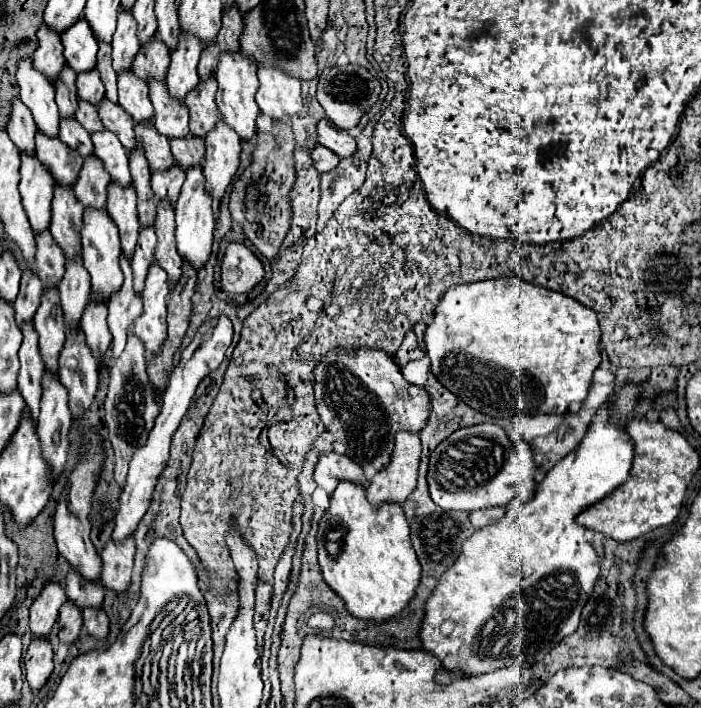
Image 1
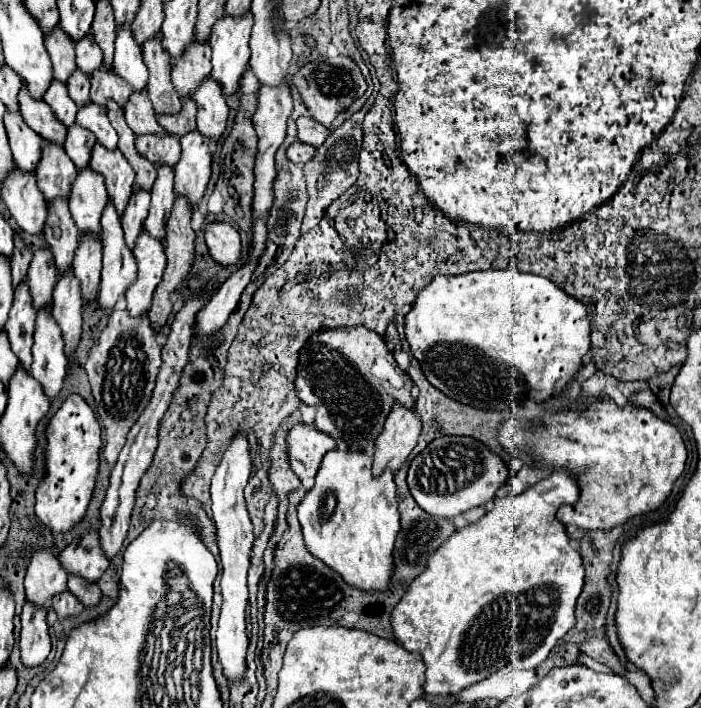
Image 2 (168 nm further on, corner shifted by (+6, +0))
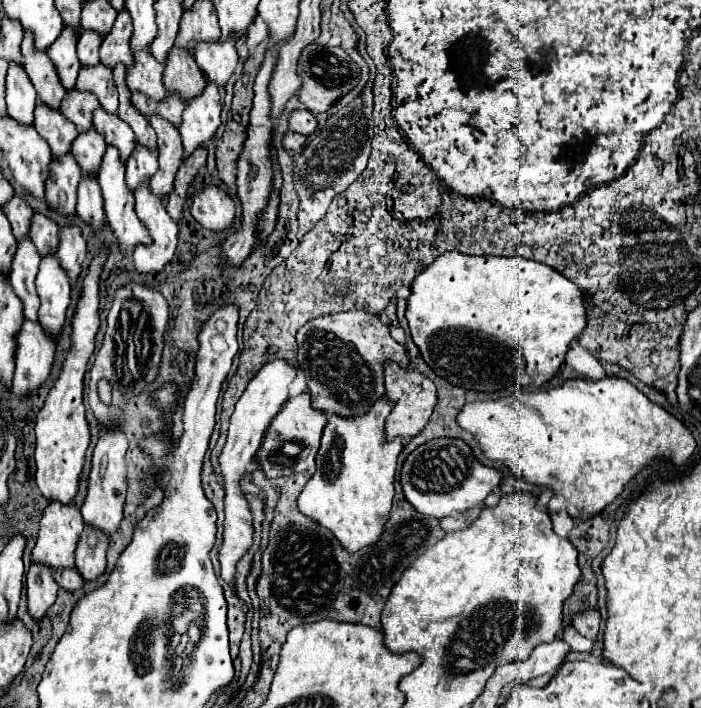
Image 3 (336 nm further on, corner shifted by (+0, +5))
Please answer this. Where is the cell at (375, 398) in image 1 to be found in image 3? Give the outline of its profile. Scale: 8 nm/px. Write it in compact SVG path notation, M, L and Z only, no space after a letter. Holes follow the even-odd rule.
M344 311L336 315L324 315L308 321L304 327L300 327L298 335L298 367L306 377L310 395L312 395L312 405L314 409L322 413L338 413L340 417L358 417L374 405L374 401L382 399L386 389L384 389L384 363L386 361L396 361L404 369L410 367L410 361L406 357L406 349L398 345L392 335L390 327L380 321L378 315L370 315L366 311Z

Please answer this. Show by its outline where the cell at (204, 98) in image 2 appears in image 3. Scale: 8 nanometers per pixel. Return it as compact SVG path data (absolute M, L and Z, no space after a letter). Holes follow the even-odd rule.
M234 41L200 43L194 49L194 59L202 69L206 81L214 81L218 89L222 89L228 83L238 63Z

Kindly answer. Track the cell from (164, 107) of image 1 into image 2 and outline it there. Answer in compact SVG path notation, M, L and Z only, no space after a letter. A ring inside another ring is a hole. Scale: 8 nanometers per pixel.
M158 32L152 40L144 42L144 62L150 72L148 94L156 112L168 110L170 114L180 110L180 96L170 80L172 58L162 46L162 32Z

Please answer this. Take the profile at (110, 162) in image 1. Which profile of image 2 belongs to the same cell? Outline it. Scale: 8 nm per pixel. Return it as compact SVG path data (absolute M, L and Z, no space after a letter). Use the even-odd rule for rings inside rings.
M88 102L84 106L78 108L78 114L76 114L76 122L84 128L88 128L90 132L94 132L96 140L98 142L104 142L104 146L108 148L116 148L116 142L118 142L118 134L116 130L112 128L112 124L108 122L108 116L106 116L106 110L104 106L96 104L96 102Z

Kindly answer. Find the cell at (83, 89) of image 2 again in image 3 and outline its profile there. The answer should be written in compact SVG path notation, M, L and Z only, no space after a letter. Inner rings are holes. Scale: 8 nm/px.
M82 31L82 37L78 39L78 59L80 65L98 65L98 49L100 49L102 37L94 31Z

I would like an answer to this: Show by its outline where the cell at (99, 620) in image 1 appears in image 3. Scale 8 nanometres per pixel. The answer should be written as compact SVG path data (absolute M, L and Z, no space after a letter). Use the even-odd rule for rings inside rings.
M84 527L76 547L76 569L84 581L94 581L106 571L106 547L108 537L104 533L92 527ZM90 537L94 537L92 543Z

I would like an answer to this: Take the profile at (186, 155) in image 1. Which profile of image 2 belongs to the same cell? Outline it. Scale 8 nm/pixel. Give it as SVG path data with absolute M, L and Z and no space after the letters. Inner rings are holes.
M182 98L182 110L176 114L160 114L158 122L164 130L172 130L172 134L180 136L188 130L196 128L196 102L192 98Z

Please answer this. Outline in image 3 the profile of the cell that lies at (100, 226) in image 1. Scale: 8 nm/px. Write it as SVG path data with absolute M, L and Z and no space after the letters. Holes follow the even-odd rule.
M90 129L84 135L78 135L72 145L72 153L74 153L74 159L78 161L80 169L84 173L90 173L92 177L98 175L104 151L106 151L106 143L104 143L102 135L96 133L94 129Z

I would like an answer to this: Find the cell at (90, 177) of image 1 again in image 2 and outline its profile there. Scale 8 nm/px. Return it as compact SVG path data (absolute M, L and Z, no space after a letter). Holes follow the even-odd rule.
M72 124L66 128L68 134L66 134L66 142L64 142L64 148L66 148L66 154L72 158L72 162L78 166L78 168L84 168L88 166L88 158L92 154L92 146L96 142L94 134L90 130L84 130L82 126L78 124Z

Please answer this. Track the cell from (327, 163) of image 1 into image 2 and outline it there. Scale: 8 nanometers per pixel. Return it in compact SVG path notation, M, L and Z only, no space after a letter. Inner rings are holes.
M294 142L294 144L288 146L286 156L288 156L288 160L292 160L294 164L304 164L304 162L308 162L308 160L312 158L314 150L316 150L314 146L308 146L308 144L302 144L302 142Z

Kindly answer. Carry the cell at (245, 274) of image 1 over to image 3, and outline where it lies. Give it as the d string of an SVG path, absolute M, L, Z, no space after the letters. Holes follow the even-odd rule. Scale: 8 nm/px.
M218 187L196 193L190 213L208 231L230 231L234 227L234 201Z

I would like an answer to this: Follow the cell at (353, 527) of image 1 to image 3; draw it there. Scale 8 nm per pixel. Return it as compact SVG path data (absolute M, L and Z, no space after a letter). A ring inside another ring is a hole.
M384 397L366 415L356 419L328 415L328 425L324 427L322 445L316 455L316 473L298 497L300 513L330 529L348 553L380 543L382 529L390 519L396 459L402 451L400 439L390 443L384 439L384 423L390 407L390 401Z

